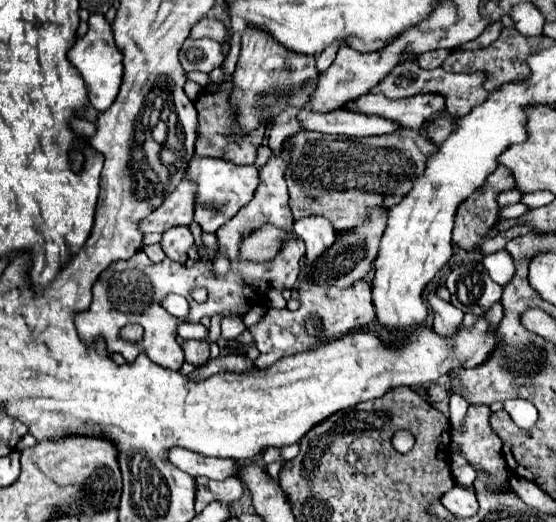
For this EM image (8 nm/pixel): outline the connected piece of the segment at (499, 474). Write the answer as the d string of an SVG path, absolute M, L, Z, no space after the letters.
M472 404L464 416L462 428L460 430L452 428L452 452L460 452L476 472L486 472L488 480L492 484L492 490L504 490L508 484L508 468L502 458L502 444L500 444L498 436L492 432L492 428L488 424L488 416L490 416L488 406Z

